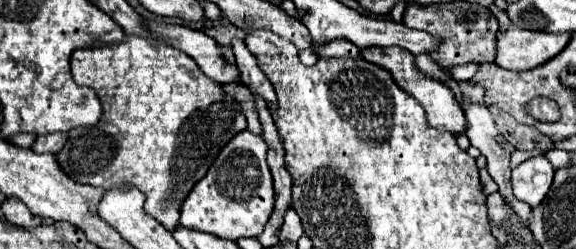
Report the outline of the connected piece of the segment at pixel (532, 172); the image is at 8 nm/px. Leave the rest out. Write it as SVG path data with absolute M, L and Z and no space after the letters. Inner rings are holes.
M544 155L530 157L512 169L512 185L516 199L528 203L532 209L542 203L554 177L554 167Z

